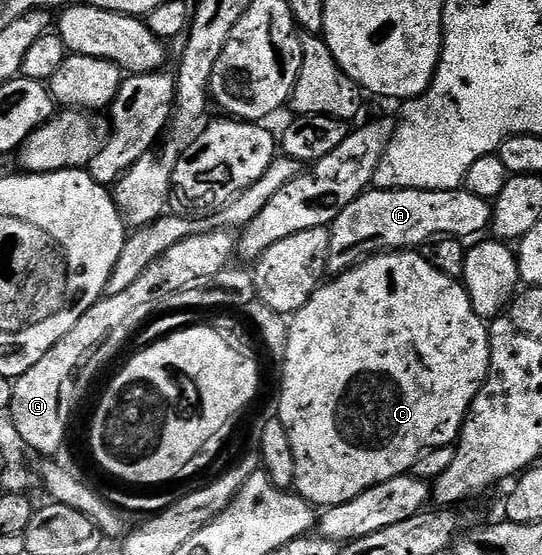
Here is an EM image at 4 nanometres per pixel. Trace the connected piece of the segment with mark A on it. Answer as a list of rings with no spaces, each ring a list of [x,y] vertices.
[[[373,187],[359,194],[333,220],[329,229],[329,255],[325,267],[330,274],[336,275],[379,253],[413,251],[438,239],[476,238],[481,235],[476,233],[484,229],[486,232],[492,221],[492,204],[479,195],[471,195],[464,187],[447,191]]]

